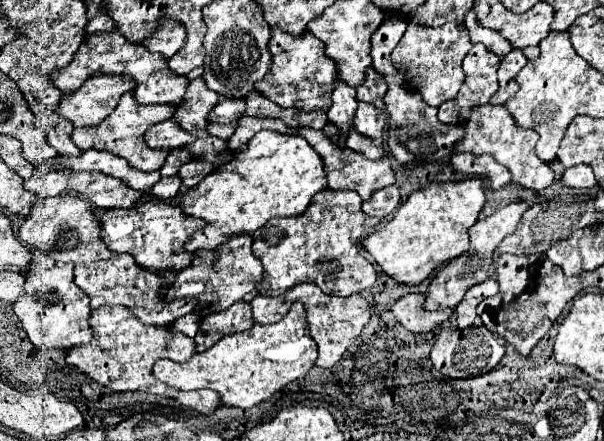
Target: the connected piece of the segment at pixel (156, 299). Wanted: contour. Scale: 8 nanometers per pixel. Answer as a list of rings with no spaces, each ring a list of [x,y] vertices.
[[[55,196],[43,198],[33,204],[33,212],[25,218],[25,224],[19,230],[19,238],[53,256],[57,262],[75,264],[75,282],[91,298],[91,308],[121,304],[129,308],[143,324],[169,326],[177,318],[191,314],[195,302],[163,302],[163,290],[167,288],[165,280],[151,270],[143,270],[131,258],[131,254],[115,254],[107,250],[105,242],[99,238],[99,222],[91,210],[91,204],[77,196]]]

